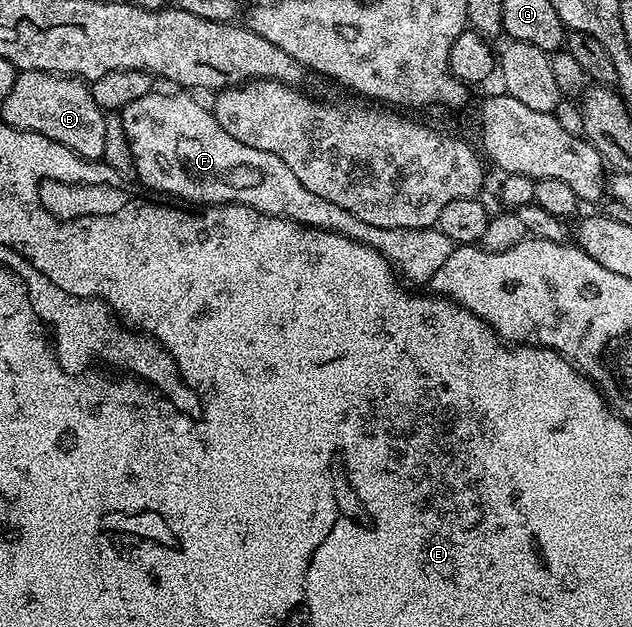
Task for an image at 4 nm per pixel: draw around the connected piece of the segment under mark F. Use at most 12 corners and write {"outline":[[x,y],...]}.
{"outline":[[191,97],[121,109],[134,175],[195,206],[244,204],[377,250],[426,285],[456,244],[369,226]]}

